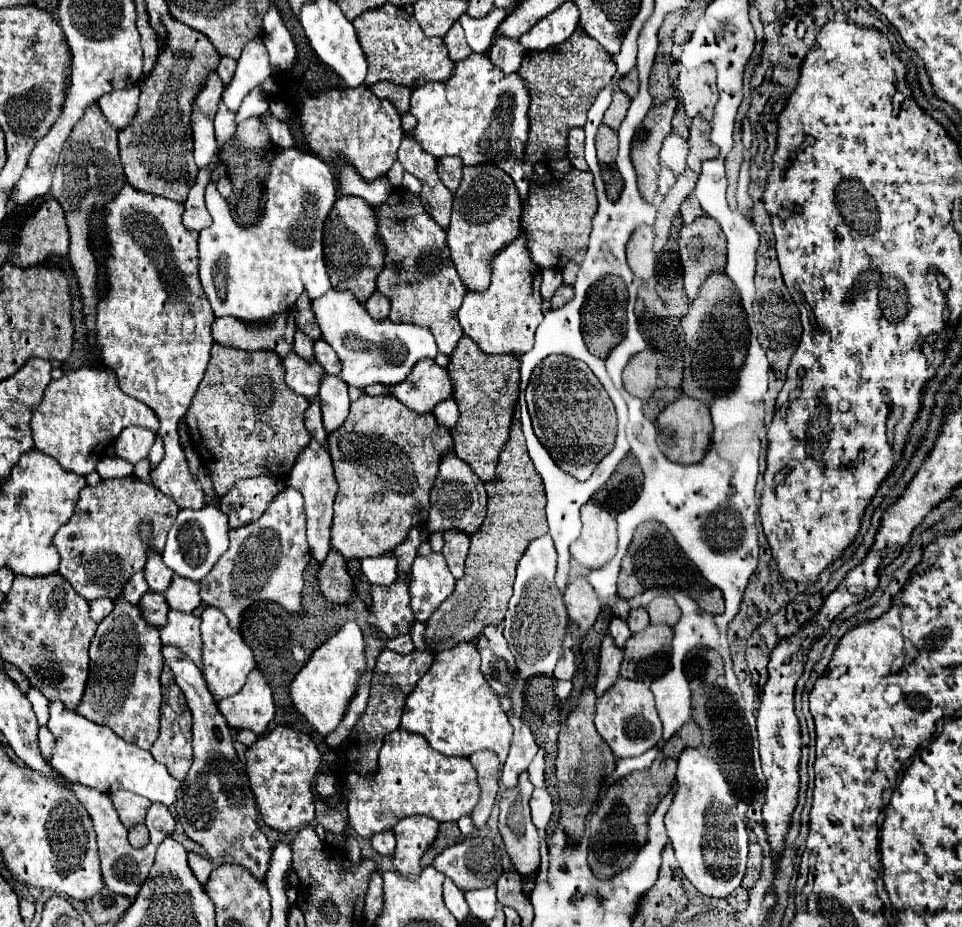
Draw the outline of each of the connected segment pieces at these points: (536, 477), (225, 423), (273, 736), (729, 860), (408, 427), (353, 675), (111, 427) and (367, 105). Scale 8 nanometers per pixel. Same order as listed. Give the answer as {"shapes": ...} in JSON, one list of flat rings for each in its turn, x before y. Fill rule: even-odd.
{"shapes":[[[518,418,512,420,510,438,496,464,496,476,484,486,488,492,488,514,480,530,470,536,466,574,456,582,452,596,426,622,426,644,432,652,448,650,460,642,472,642,482,634,484,626,496,626,504,620,518,560,532,540,548,532,544,482,528,456]],[[214,344,210,350,210,362,206,374,192,398,186,412,186,422,192,434,192,448,200,456,202,464,208,468,214,482,216,494,222,498,236,486,242,478,256,478,262,474,272,474,274,478,286,478,298,452,310,442,312,434,304,426,304,412,308,408,308,398,298,396,284,384,282,360,272,352,244,352]],[[276,726,246,748,246,772,250,778,250,788,256,796,256,804,266,826,288,832,298,830,316,818,314,778,320,774,320,764,322,756,314,740,290,726]],[[686,748,678,758,678,772,676,772,676,794,674,802,664,818,668,838,674,846,676,860,684,876,706,896,714,898,728,898,740,884,746,874,746,856,748,856,748,832,742,818,736,814,736,798,722,776,716,762,704,756,696,748]],[[362,394,350,404,350,414,344,426,328,436,328,452,334,460,334,474,338,480,332,522,332,550,340,552,344,560,362,560,394,550,404,542,414,526,422,524,424,514,428,518,430,492,440,472,442,458,454,452,454,440,450,430,438,424,434,414,416,414,392,396]],[[346,622,338,634,326,640,320,648,314,650,306,666,296,674,290,684,290,696,294,708,322,734,328,736,338,728,344,718,352,698,358,692,358,682,366,674,366,642,356,622]],[[88,366,66,372,60,380,52,380,30,422,36,450,52,456,62,468,80,476,92,472,106,446,112,444,114,438,132,424,144,426,152,432,160,428,152,408,118,388,116,376,110,368,98,370]],[[368,86,348,90,326,90,318,94,298,92,302,100,302,126,312,152,332,166,338,152,356,166,362,178,376,180,396,162,398,146,404,138,400,114,388,100,380,100]]]}

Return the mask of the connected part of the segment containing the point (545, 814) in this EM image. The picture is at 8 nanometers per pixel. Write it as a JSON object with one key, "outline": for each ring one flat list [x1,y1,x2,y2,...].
{"outline":[[544,788,534,790,534,794,530,798,530,808,532,808,532,822,542,832,548,826,550,816,552,816,552,798,550,798,550,794]]}

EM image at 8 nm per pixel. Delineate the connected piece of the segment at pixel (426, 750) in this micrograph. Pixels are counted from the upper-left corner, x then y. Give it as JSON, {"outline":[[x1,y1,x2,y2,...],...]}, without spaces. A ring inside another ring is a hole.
{"outline":[[394,730,388,734,378,754,378,770,364,776,348,774,344,778,342,794,346,798,350,826,356,834,366,838,384,830,394,830,402,818,414,814,424,814,438,822,458,822,480,802,476,770,468,758,444,756,432,750,422,734,408,730]]}

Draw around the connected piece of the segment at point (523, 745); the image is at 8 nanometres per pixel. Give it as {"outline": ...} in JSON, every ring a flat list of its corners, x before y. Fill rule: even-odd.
{"outline":[[510,716,510,724,514,726,514,738,512,738,510,754,504,762,502,778,500,778,506,788,516,786,518,774,530,766,532,758,538,752,538,746,534,742,534,736,532,736,530,728,520,718,514,718,514,716]]}

